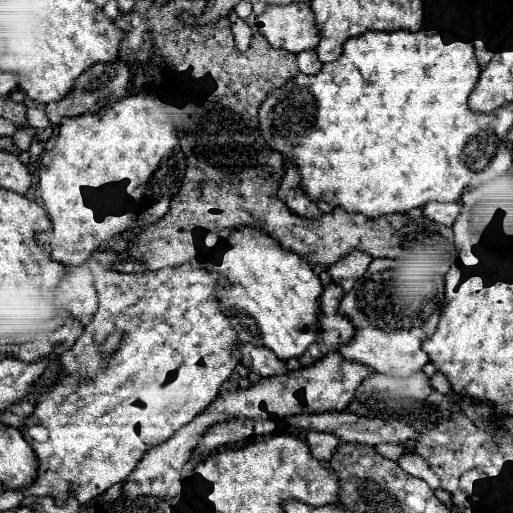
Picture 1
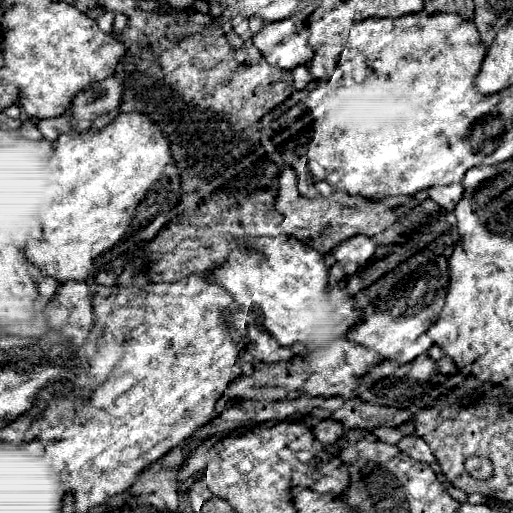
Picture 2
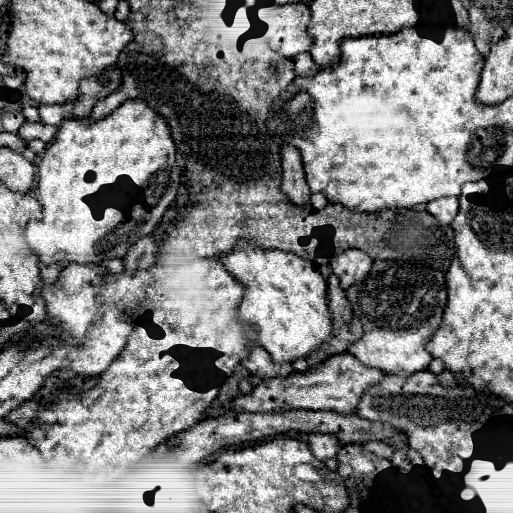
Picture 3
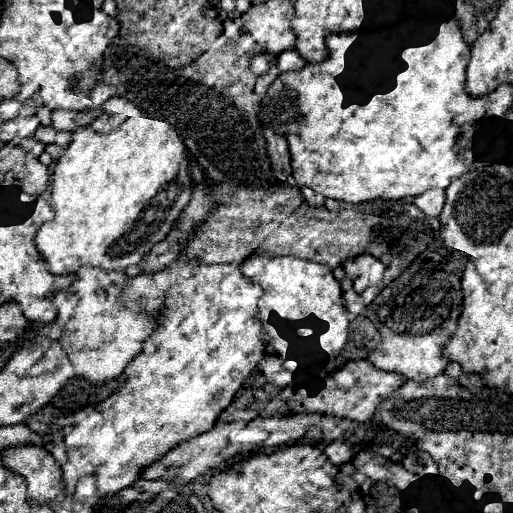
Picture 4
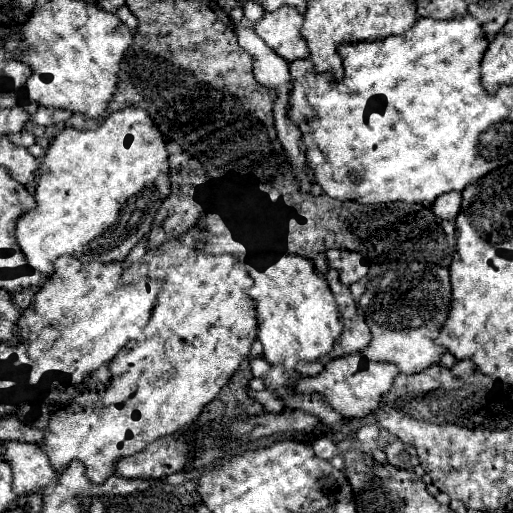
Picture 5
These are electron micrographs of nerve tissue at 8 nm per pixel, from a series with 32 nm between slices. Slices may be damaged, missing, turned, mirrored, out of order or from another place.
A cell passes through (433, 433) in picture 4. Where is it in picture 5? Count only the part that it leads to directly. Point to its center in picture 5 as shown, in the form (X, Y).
(474, 436)

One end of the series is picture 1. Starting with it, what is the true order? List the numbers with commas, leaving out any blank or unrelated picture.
1, 2, 3, 4, 5

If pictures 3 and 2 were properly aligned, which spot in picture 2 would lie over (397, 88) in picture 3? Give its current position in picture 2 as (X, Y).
(400, 73)

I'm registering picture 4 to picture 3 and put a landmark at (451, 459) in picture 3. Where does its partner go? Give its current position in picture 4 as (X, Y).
(465, 465)

